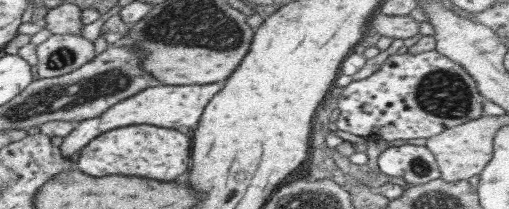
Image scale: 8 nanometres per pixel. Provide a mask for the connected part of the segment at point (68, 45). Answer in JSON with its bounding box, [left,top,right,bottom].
[36,34,96,79]

